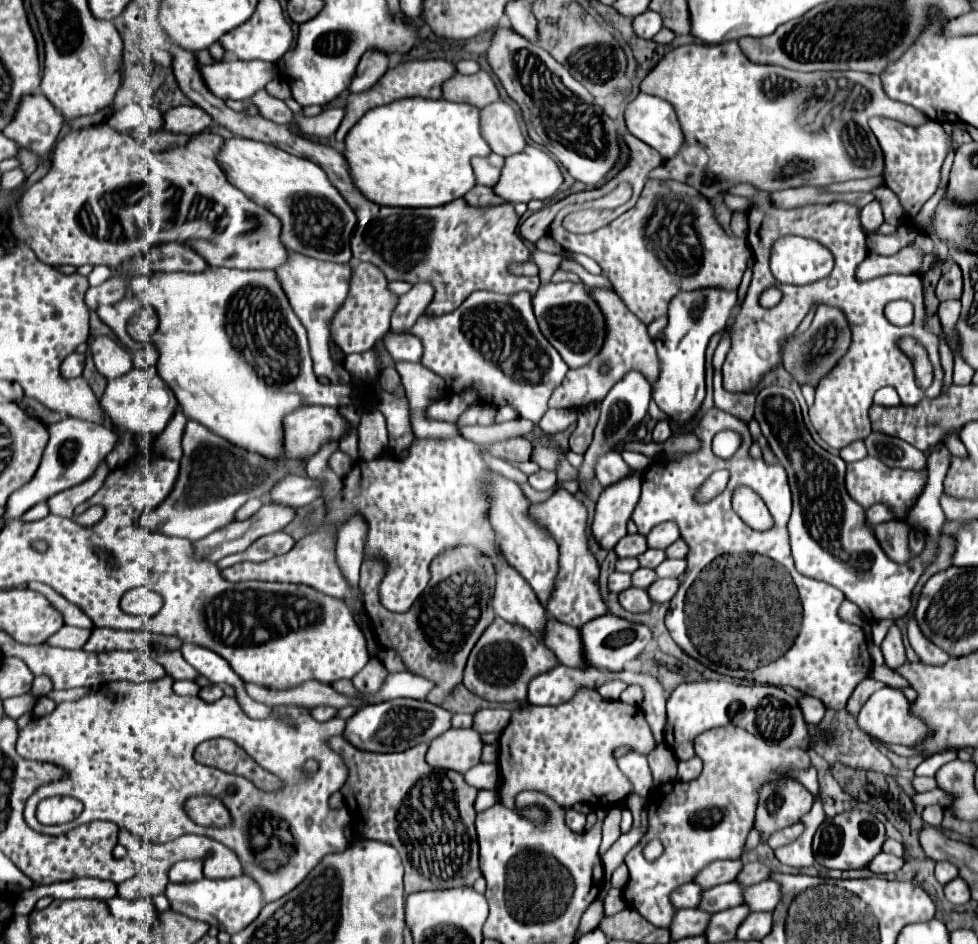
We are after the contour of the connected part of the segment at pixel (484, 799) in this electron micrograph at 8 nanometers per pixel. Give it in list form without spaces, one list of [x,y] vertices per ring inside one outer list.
[[[480,789],[478,797],[476,797],[476,811],[492,807],[496,801],[498,801],[498,791],[484,791],[484,789]]]

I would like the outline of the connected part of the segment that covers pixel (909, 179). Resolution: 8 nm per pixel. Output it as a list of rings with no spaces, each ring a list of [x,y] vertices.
[[[874,117],[870,119],[870,129],[884,153],[883,184],[899,197],[905,224],[920,229],[916,217],[922,205],[940,189],[942,183],[940,169],[948,153],[948,135],[944,133],[942,125],[936,125],[936,121],[928,121],[922,127],[910,127],[894,119]]]

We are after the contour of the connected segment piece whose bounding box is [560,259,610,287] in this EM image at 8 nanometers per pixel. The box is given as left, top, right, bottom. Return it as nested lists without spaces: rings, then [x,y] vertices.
[[[562,259],[562,263],[560,263],[560,269],[570,269],[570,271],[574,271],[576,275],[580,275],[580,279],[582,279],[582,281],[584,281],[588,287],[610,287],[610,281],[608,281],[606,277],[588,273],[588,271],[586,271],[582,265],[578,265],[576,261]]]

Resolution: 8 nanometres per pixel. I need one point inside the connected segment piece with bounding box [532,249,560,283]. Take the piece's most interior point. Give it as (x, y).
(548, 263)

